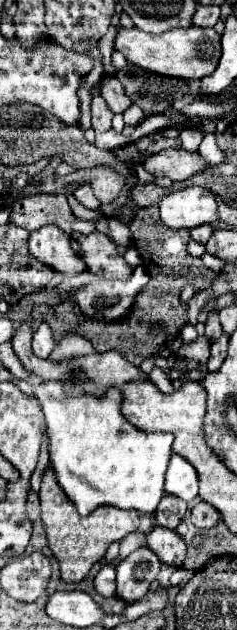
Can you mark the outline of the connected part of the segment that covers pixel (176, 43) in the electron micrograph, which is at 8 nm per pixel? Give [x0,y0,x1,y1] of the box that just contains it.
[115,26,221,82]

